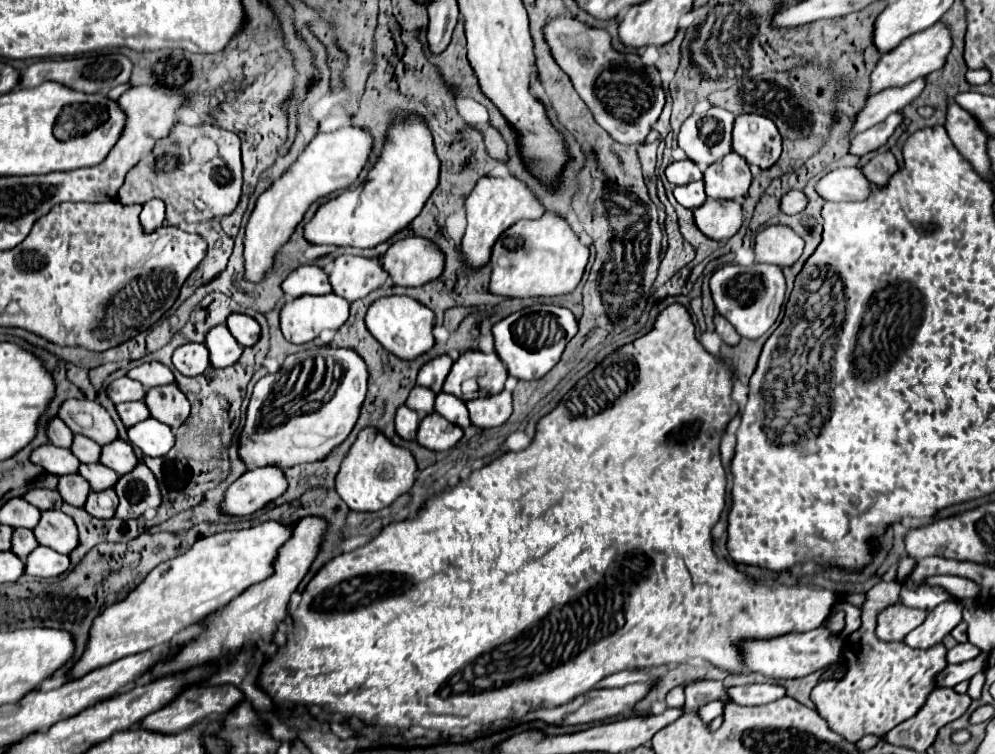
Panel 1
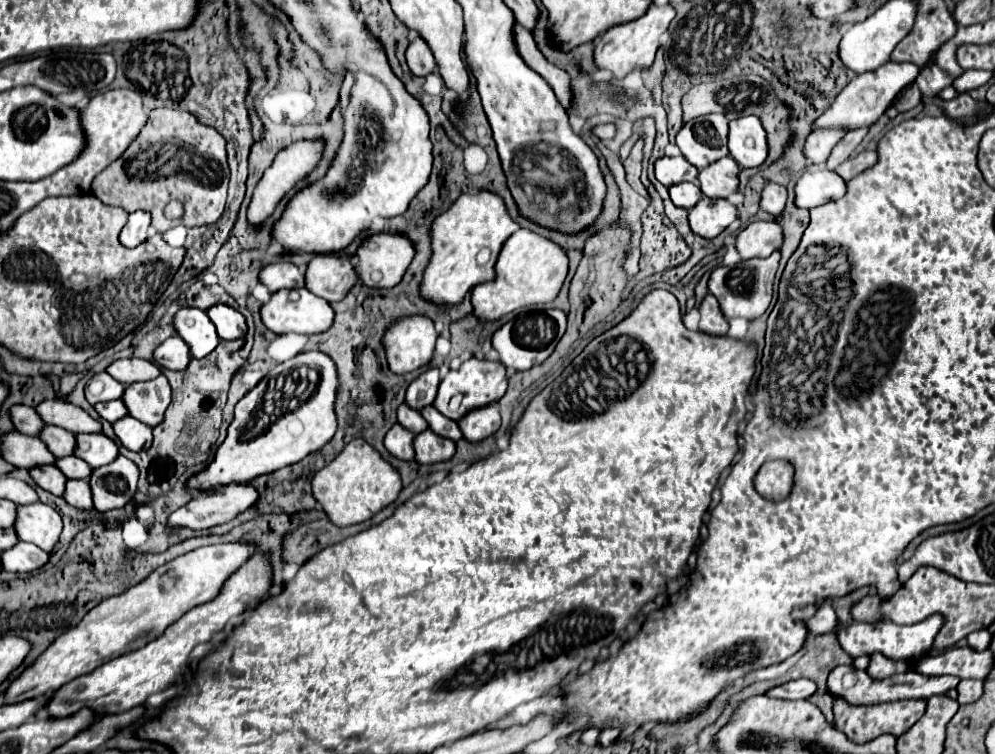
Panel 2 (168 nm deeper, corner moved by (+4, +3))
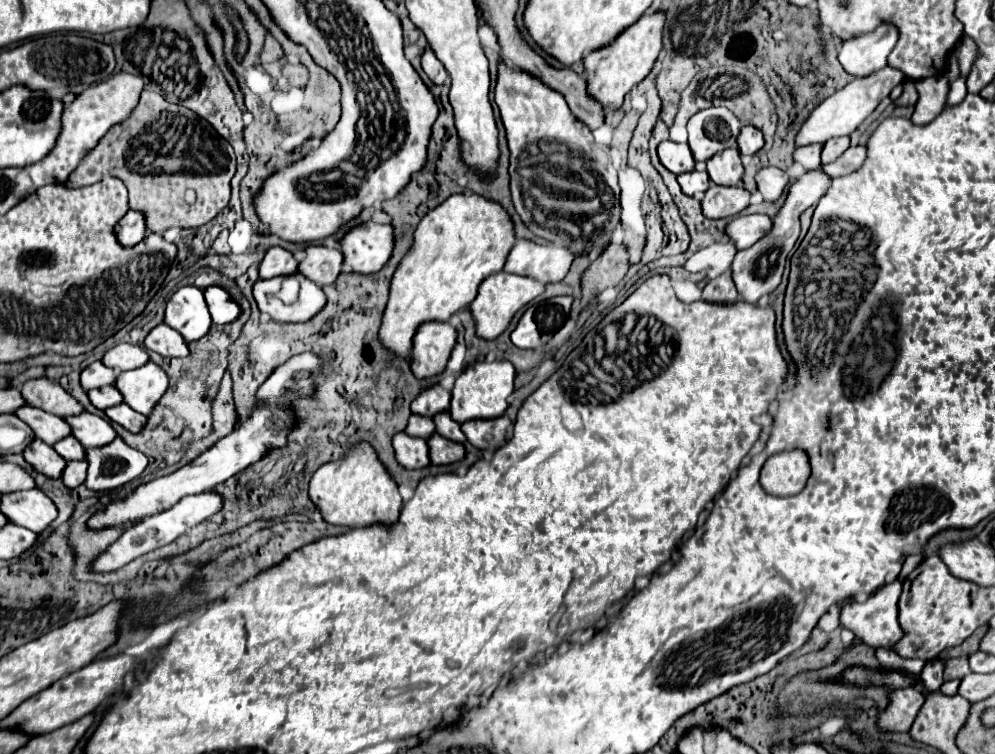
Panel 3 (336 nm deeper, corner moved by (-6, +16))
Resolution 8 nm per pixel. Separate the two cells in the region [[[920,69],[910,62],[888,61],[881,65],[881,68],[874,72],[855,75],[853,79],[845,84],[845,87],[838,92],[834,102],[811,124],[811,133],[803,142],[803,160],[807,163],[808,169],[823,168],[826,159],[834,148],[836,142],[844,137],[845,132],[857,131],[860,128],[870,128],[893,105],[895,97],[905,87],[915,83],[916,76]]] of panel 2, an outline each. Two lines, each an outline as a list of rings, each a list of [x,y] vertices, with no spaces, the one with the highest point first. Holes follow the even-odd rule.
[[[888,61],[881,65],[881,68],[874,72],[855,75],[853,79],[845,84],[845,87],[838,92],[834,102],[811,124],[811,130],[817,131],[857,131],[860,128],[870,128],[893,105],[895,97],[905,87],[915,83],[916,76],[920,69],[910,62]]]
[[[811,131],[803,142],[802,149],[803,160],[807,163],[808,169],[823,168],[831,149],[844,134],[843,131]]]

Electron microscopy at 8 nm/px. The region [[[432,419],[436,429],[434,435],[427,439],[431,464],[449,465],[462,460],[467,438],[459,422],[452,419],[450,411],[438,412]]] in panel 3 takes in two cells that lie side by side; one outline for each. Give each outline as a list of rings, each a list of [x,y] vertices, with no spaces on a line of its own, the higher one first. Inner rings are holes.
[[[450,411],[438,412],[432,419],[436,425],[435,432],[444,436],[445,439],[454,440],[456,443],[467,442],[466,435],[461,430],[461,425],[452,419]]]
[[[434,432],[434,435],[427,439],[427,444],[431,464],[449,465],[465,457],[466,449],[464,443],[447,440],[438,432]]]

